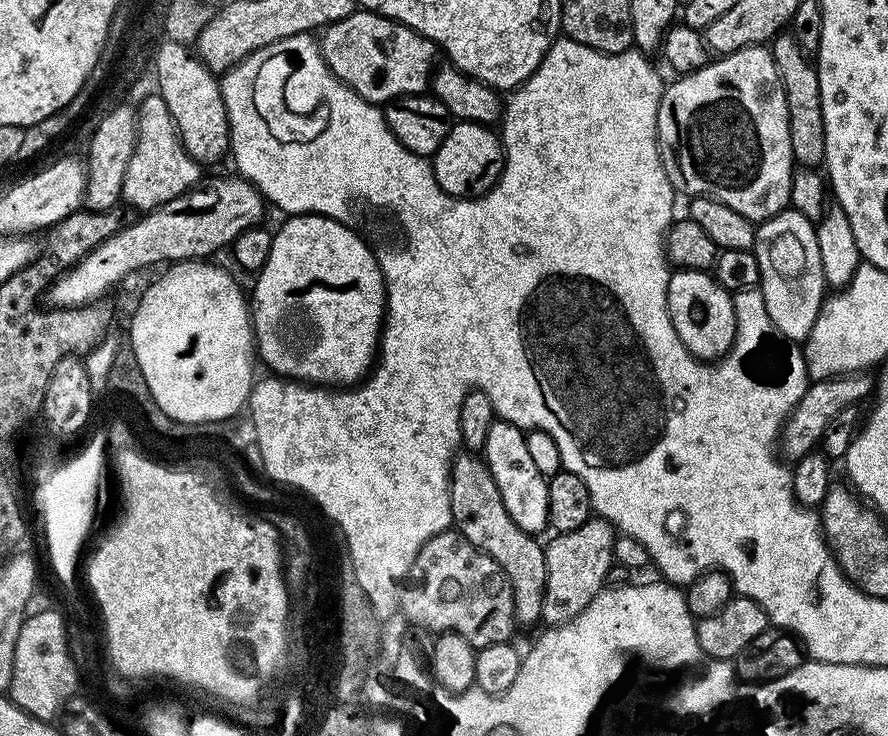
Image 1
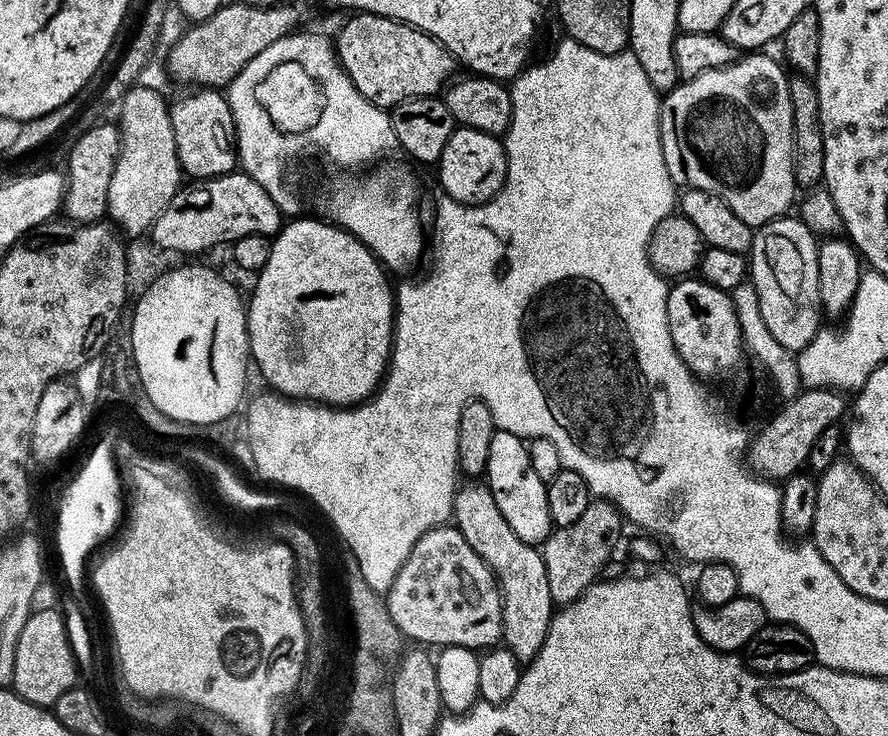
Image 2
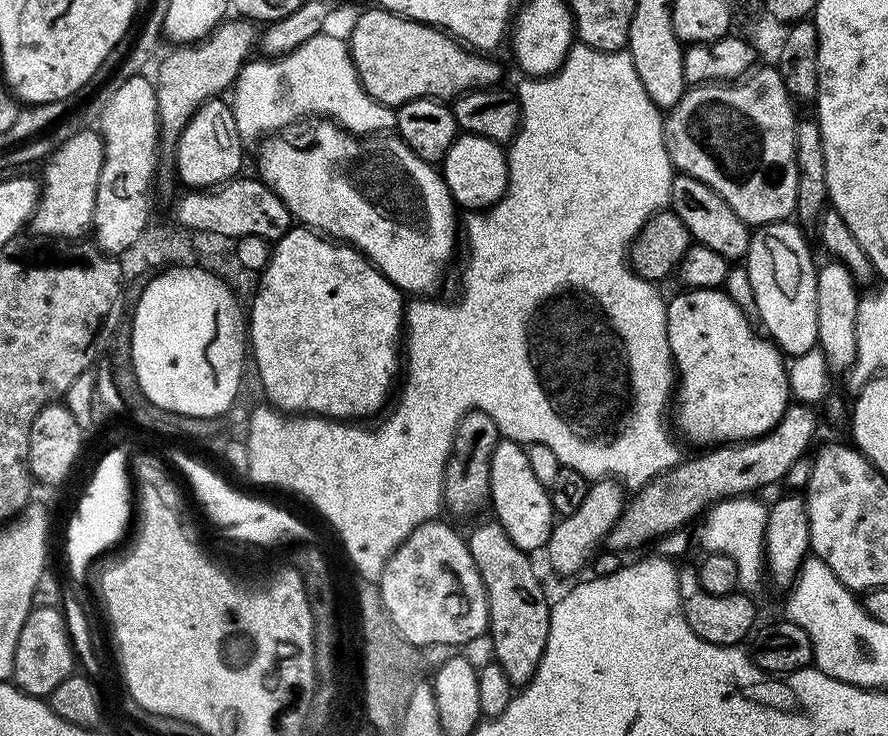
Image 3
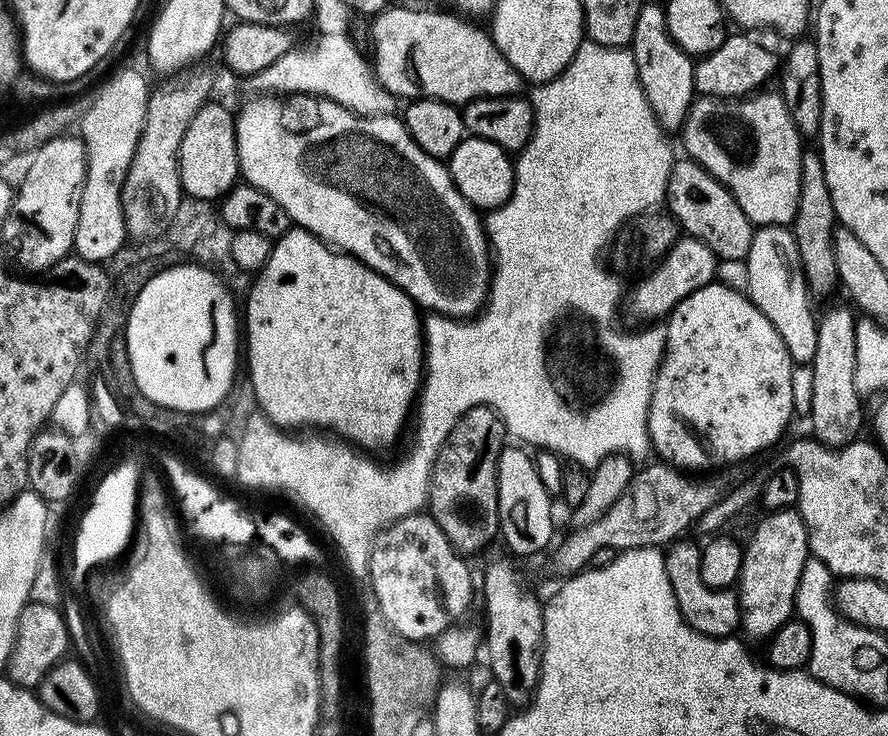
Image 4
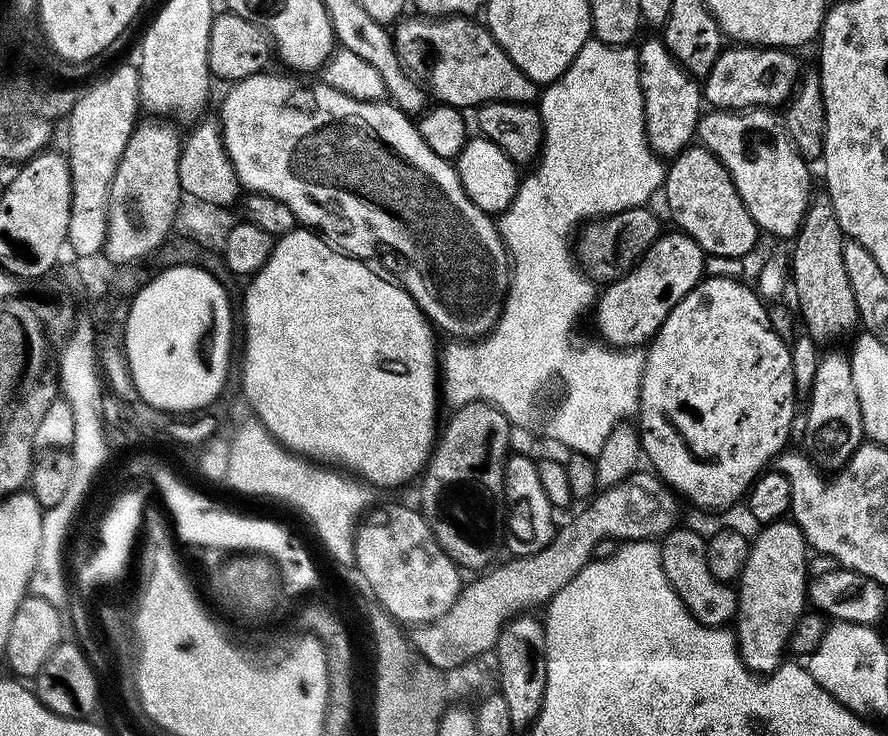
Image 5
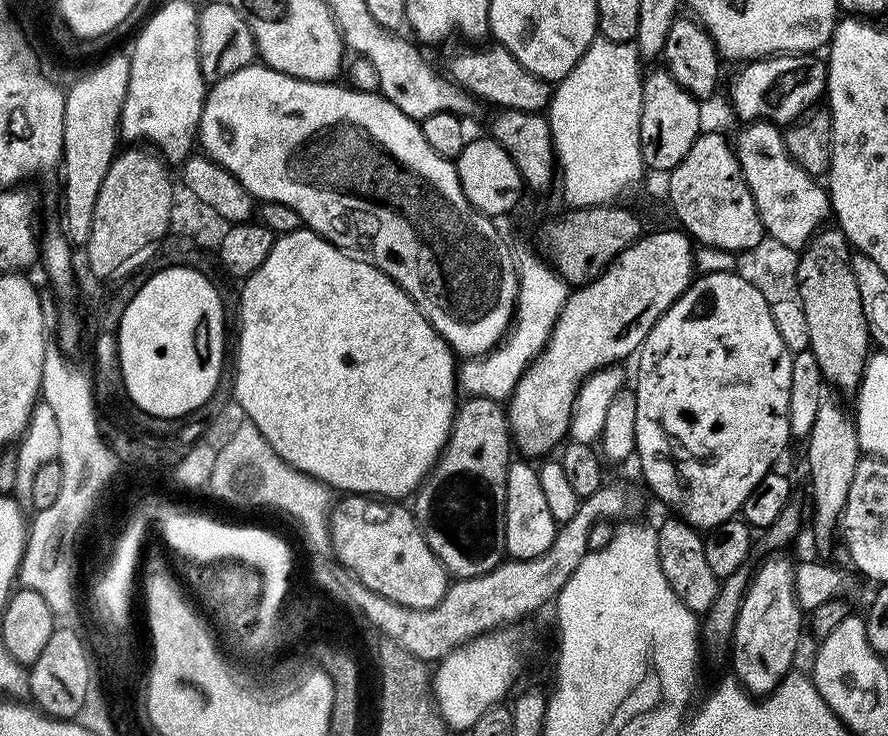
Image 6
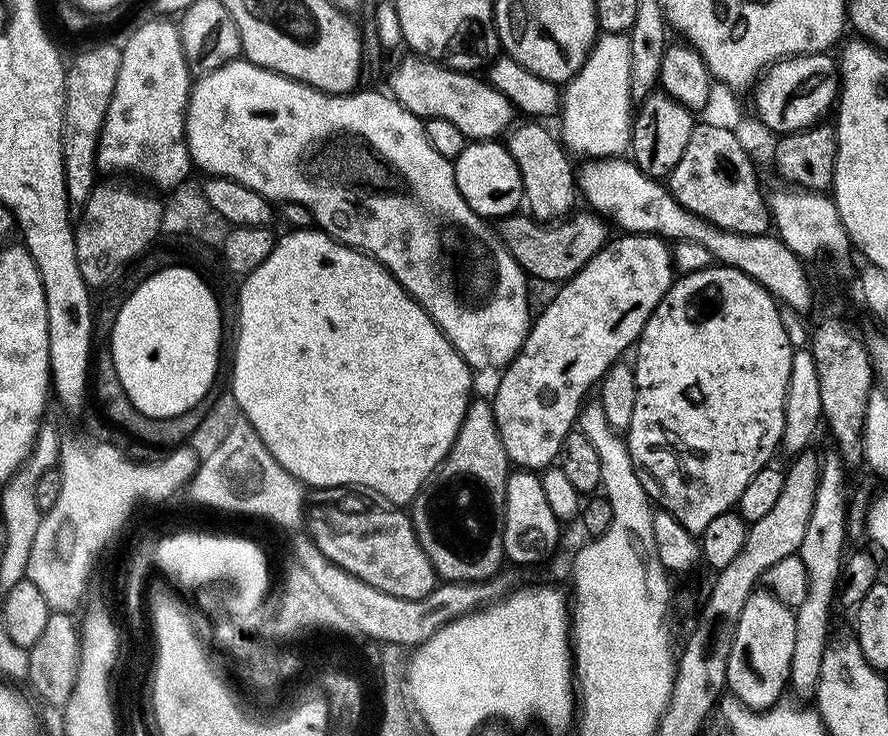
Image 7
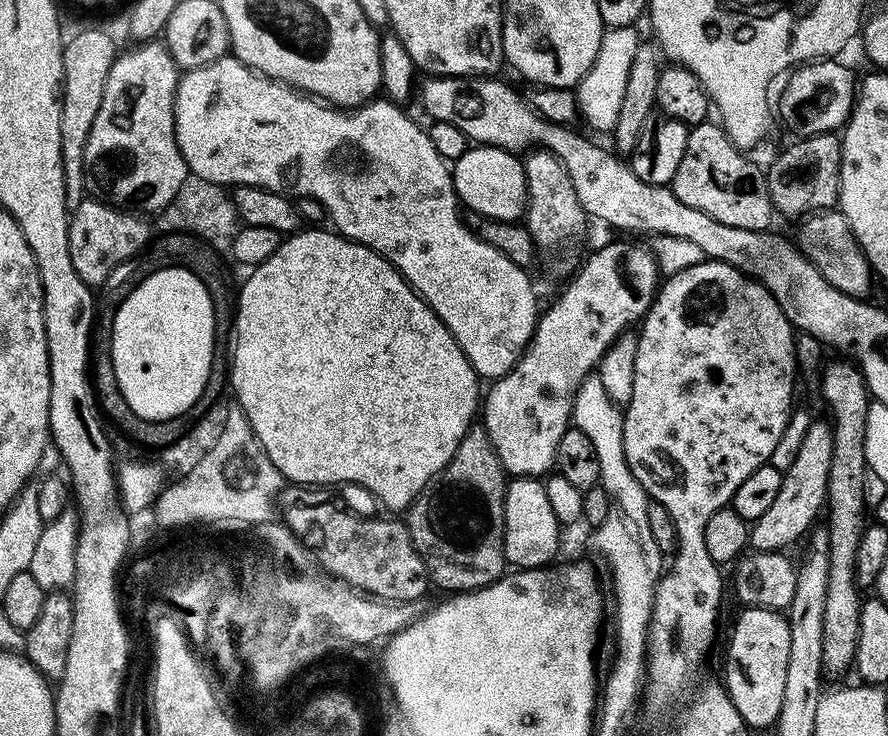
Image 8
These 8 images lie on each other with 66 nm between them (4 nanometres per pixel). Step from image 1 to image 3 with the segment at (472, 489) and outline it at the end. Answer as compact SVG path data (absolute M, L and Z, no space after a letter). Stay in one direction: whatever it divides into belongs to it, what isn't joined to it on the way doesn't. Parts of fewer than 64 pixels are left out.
M489 518L472 533L467 533L470 558L478 566L478 574L488 595L488 631L492 636L495 663L502 666L506 678L513 686L529 684L542 662L550 634L550 599L540 585L540 576L532 565L533 557L524 552L506 534L499 520Z

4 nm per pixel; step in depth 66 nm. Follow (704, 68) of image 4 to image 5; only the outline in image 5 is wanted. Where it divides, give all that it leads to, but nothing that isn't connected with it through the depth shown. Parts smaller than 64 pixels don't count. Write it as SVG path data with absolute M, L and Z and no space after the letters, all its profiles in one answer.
M754 44L725 47L710 74L702 78L703 103L716 110L779 109L796 91L802 75L796 55L787 48L761 48Z

